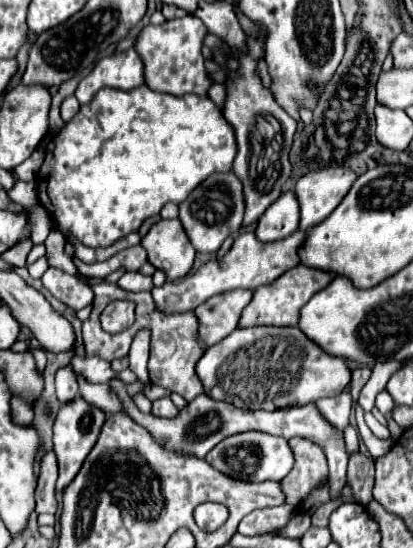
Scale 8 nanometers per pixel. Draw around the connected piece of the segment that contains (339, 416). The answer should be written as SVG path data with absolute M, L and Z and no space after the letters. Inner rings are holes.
M349 387L339 393L337 397L329 397L329 399L319 399L315 403L315 407L319 409L319 413L325 417L327 423L335 425L341 433L345 431L345 427L349 425L349 413L351 413L351 395L349 395Z

